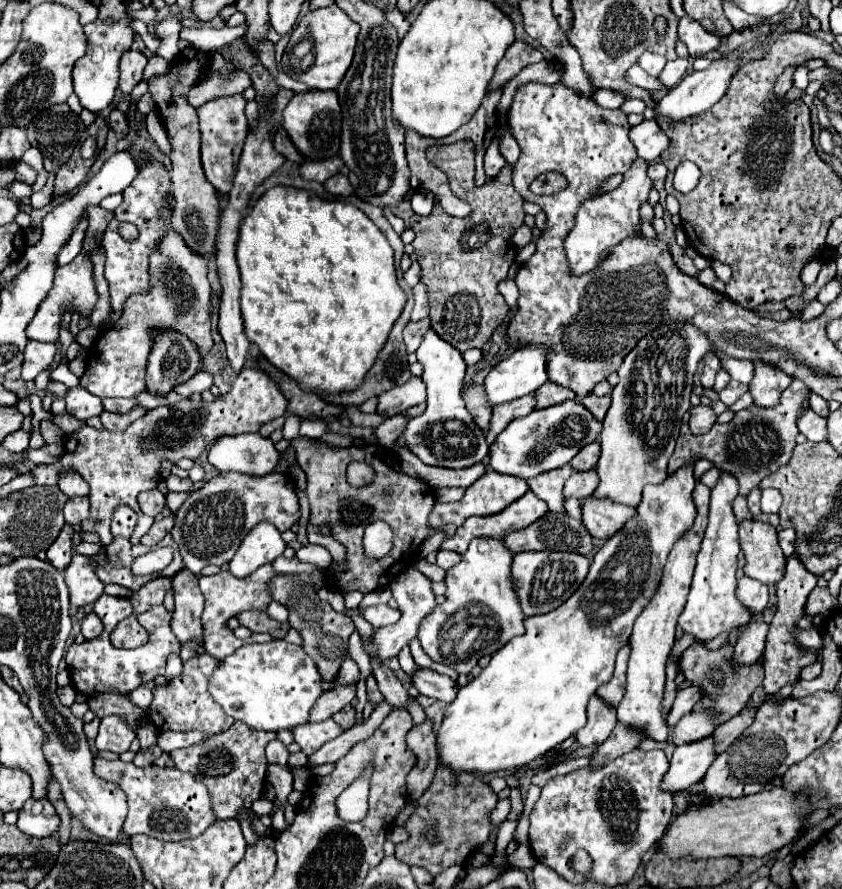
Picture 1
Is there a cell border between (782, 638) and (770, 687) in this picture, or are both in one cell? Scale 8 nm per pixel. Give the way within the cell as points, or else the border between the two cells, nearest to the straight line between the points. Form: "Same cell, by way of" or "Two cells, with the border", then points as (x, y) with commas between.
Same cell, by way of (776, 644), (775, 662)

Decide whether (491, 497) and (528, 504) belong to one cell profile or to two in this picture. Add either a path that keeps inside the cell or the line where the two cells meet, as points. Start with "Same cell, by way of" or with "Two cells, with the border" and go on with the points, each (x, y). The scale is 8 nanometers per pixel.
Two cells, with the border (456, 528), (461, 527), (469, 517), (494, 515), (499, 513), (499, 511), (503, 511), (506, 506), (513, 504), (530, 490)

